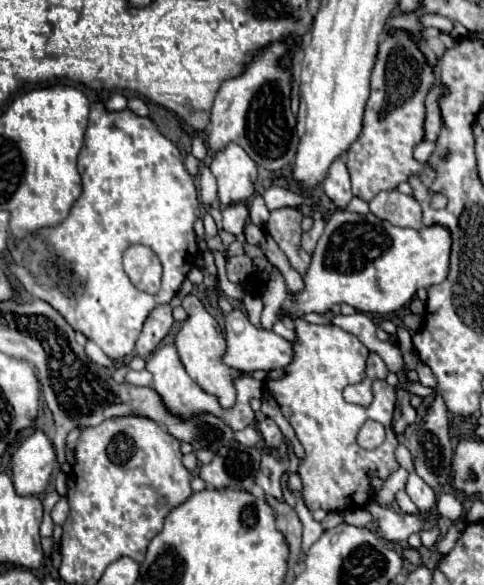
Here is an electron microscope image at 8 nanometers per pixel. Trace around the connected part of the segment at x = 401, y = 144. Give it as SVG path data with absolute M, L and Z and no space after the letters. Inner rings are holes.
M400 28L386 30L384 38L380 40L378 60L372 70L364 126L358 140L346 152L346 166L350 172L354 196L370 202L372 196L382 190L398 188L398 184L406 182L412 174L416 174L424 186L434 182L434 168L428 162L418 162L412 154L414 146L424 140L424 100L434 82L434 68L426 62L426 56L414 42L412 34Z

